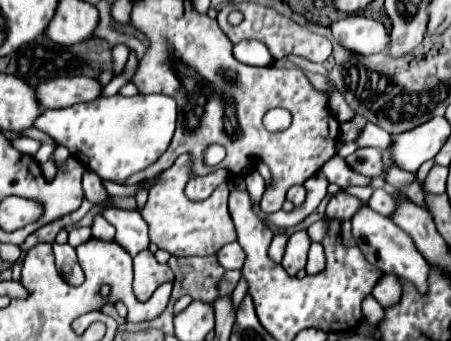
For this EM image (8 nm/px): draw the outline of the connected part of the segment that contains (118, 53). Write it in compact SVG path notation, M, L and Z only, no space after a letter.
M115 45L115 47L113 47L113 61L117 63L117 65L115 65L115 75L125 67L127 55L129 55L129 49L127 49L125 45Z

